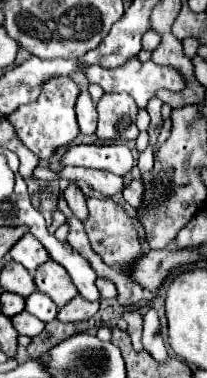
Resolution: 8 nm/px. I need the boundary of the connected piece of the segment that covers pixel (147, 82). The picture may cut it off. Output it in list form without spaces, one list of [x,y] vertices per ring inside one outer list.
[[[135,56],[122,67],[88,67],[84,73],[90,83],[100,85],[106,93],[128,93],[138,107],[146,107],[158,89],[184,89],[184,79],[180,73],[168,67],[160,67],[152,61],[140,63]]]

